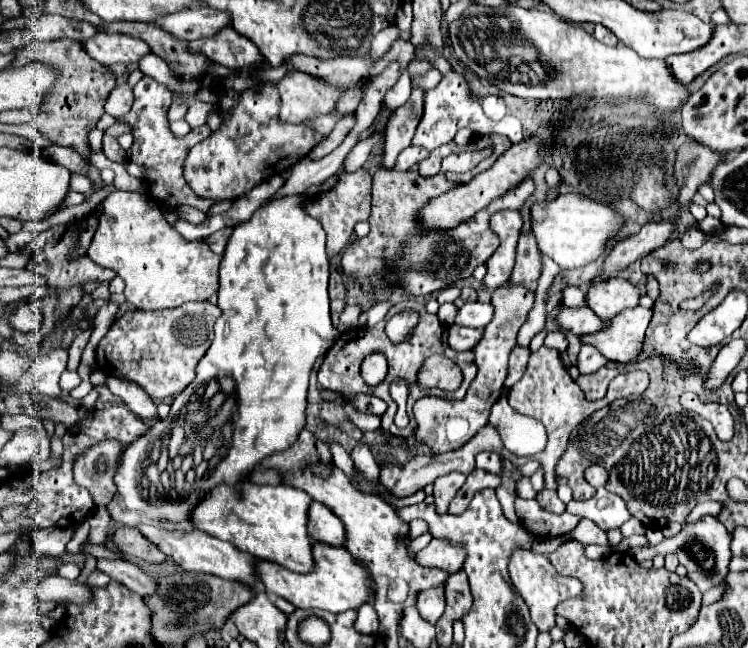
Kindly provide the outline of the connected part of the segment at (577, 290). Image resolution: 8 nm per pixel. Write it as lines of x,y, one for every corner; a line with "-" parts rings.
566,284
566,288
562,290
562,304
566,306
584,306
584,290
580,286
570,286

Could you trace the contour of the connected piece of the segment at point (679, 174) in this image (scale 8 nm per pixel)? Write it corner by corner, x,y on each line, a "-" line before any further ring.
688,140
678,148
674,160
674,180
678,186
676,204
688,206
702,184
708,184
712,178
712,168
724,162
728,156
716,156
716,152
708,152
708,148
700,148
700,144
692,144

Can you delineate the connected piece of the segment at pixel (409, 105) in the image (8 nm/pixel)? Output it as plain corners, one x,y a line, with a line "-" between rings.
420,88
412,90
410,100
390,114
390,118
386,122
386,142
384,142
386,152
382,156
384,168
394,166
396,156
404,148
410,146
410,140
412,140
414,130
422,116
422,94
424,94
424,90
420,90

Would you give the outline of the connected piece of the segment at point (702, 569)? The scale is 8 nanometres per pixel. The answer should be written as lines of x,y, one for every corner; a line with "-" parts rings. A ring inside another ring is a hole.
702,516
698,522
684,524
676,536
666,538
658,546
654,546
652,550
656,554
676,554
680,564
686,566
688,578
692,582
696,582
696,586
702,592
720,584
726,578
728,564
732,558
732,554
730,554
730,532
726,530
726,526
716,516

